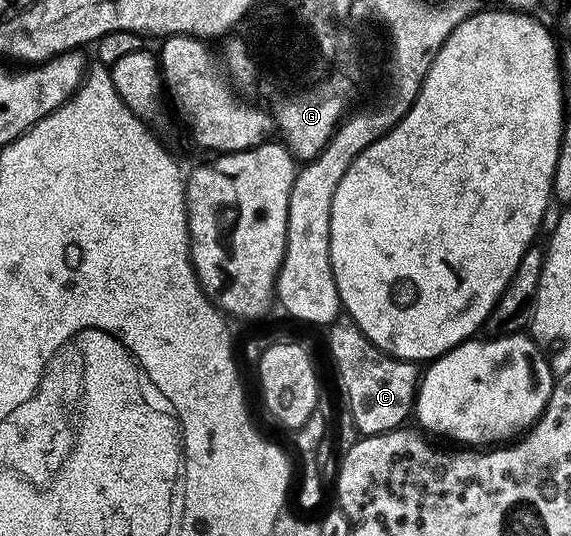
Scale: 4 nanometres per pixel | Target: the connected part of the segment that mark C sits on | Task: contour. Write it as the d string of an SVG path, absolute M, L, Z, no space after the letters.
M340 318L326 329L327 348L331 351L331 360L339 367L339 376L343 379L343 388L347 391L347 404L351 407L351 420L355 428L363 436L376 436L382 432L394 432L396 428L408 423L415 406L415 396L419 393L421 368L418 363L410 360L398 360L396 356L388 356L382 352L361 329L350 320Z

